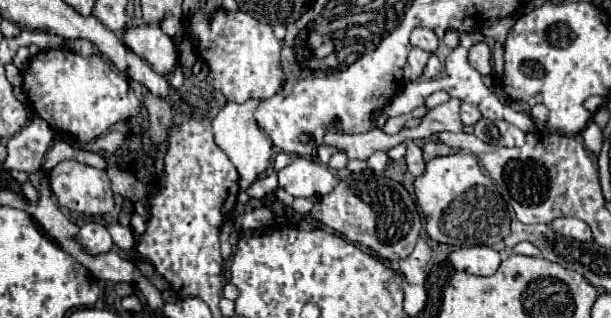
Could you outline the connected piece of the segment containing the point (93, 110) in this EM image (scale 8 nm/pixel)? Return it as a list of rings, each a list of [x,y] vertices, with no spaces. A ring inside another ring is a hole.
[[[49,49],[49,51],[39,51],[35,55],[27,69],[23,71],[23,91],[27,99],[31,101],[33,109],[45,119],[51,127],[59,131],[67,131],[75,135],[79,141],[91,141],[99,135],[103,135],[113,123],[121,119],[131,119],[133,115],[139,113],[139,99],[135,97],[133,89],[129,87],[129,81],[121,77],[115,69],[109,67],[105,59],[99,55],[91,55],[89,59],[73,53],[71,49]]]

